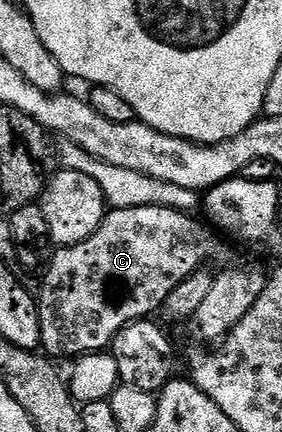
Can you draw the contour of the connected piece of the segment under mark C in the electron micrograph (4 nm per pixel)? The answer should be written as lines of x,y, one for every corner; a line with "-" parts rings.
113,208
103,217
95,233
85,238
85,242
59,248
46,265
47,273
41,276
43,293
38,302
42,351
51,358
78,358
87,352
110,349
113,338
122,328
138,320
154,317
154,312
158,313
162,309
169,294
177,290
177,286
181,286
189,274
193,274
200,266
210,265
210,260
221,259
224,241
206,223
198,224
195,218
176,208

